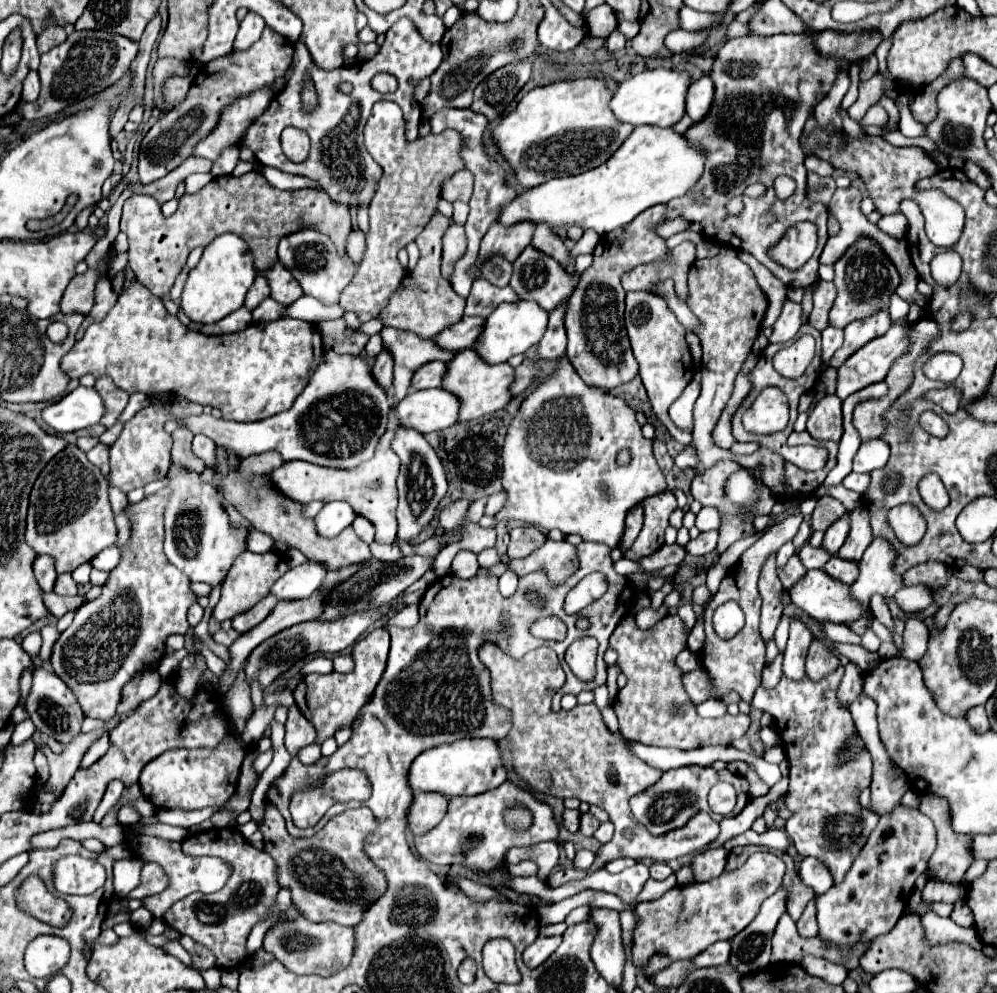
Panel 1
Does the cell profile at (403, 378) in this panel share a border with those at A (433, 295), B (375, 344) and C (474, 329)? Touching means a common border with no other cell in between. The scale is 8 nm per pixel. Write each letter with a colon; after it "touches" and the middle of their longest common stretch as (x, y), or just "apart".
A: touches (409, 331)
B: touches (381, 340)
C: touches (442, 347)

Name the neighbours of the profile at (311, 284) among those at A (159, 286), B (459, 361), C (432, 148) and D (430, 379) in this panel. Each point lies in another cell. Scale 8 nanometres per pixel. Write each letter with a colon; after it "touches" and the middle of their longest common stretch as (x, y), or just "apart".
A: touches (312, 228)
B: apart
C: touches (346, 285)
D: apart

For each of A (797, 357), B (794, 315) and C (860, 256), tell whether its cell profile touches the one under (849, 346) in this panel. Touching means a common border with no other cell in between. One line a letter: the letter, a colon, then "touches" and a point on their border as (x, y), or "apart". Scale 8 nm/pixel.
A: apart
B: apart
C: touches (865, 317)

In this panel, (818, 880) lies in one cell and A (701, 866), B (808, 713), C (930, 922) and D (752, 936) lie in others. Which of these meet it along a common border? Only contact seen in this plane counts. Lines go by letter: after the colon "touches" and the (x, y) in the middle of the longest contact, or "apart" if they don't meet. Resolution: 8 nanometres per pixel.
A: apart
B: touches (823, 865)
C: apart
D: apart

